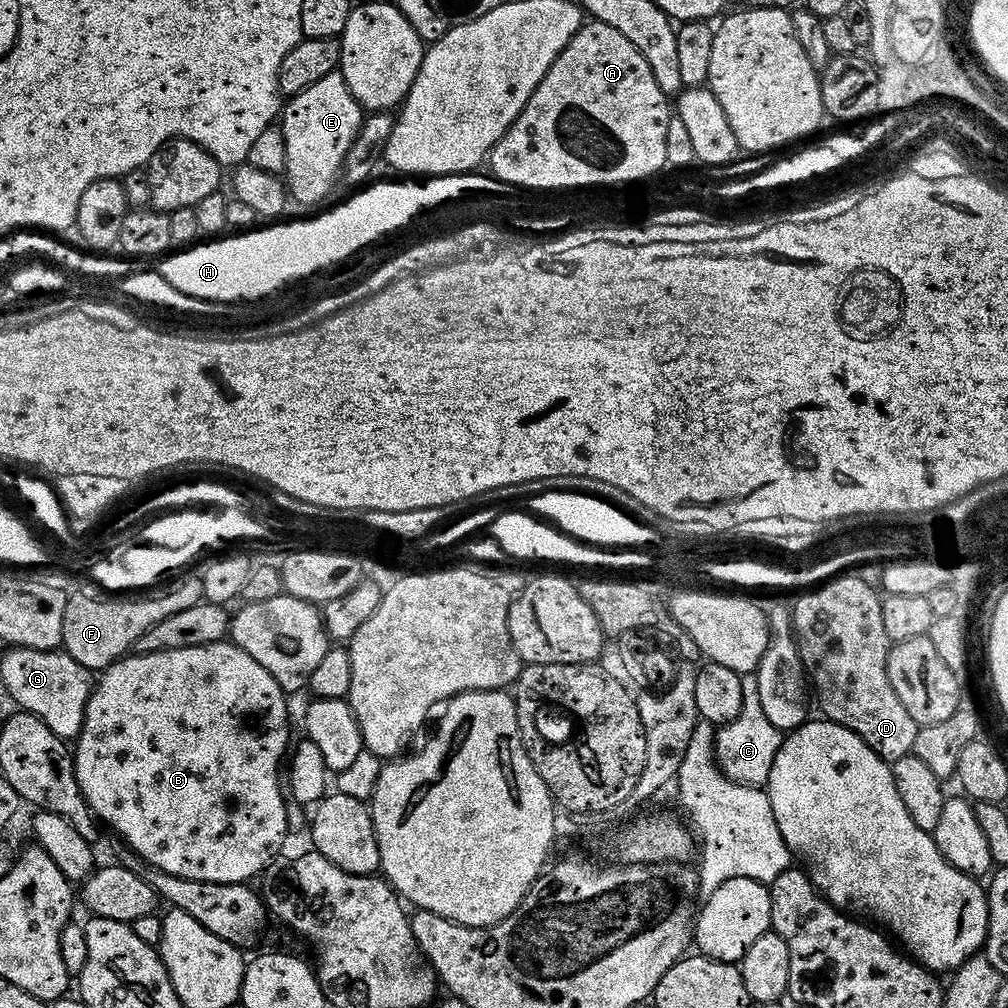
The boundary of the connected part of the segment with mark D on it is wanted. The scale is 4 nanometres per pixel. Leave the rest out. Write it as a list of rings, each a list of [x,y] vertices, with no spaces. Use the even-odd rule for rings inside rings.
[[[840,574],[835,578],[829,579],[827,582],[821,583],[819,586],[813,587],[805,596],[800,596],[796,600],[796,605],[790,611],[790,619],[792,621],[792,630],[796,637],[796,649],[800,652],[800,661],[804,663],[804,671],[807,679],[810,681],[810,688],[816,691],[816,700],[820,703],[823,719],[832,720],[835,724],[846,726],[846,730],[854,730],[854,734],[858,734],[858,738],[862,738],[862,742],[866,742],[866,746],[870,746],[870,750],[874,750],[874,754],[878,754],[886,761],[894,761],[903,756],[909,755],[914,746],[914,734],[917,730],[917,724],[914,718],[910,718],[906,706],[902,706],[902,702],[898,699],[898,694],[894,694],[894,686],[890,686],[890,678],[888,677],[888,650],[890,641],[886,634],[886,625],[882,622],[882,606],[880,605],[882,596],[879,591],[875,592],[866,581],[860,576],[848,576],[852,574]]]

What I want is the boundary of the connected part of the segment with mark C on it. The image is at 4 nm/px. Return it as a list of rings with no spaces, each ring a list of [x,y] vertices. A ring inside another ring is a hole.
[[[754,674],[741,675],[742,710],[728,724],[715,729],[715,759],[721,771],[735,783],[767,785],[774,758],[782,746],[785,733],[762,711],[758,698],[758,678]]]

